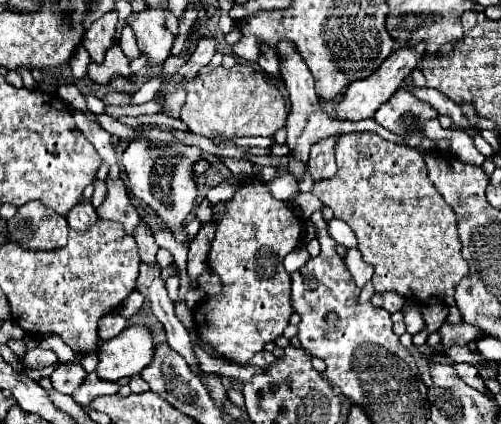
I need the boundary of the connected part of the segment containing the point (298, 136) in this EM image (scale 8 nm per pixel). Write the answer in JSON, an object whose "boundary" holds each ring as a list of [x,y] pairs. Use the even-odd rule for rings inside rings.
{"boundary":[[[280,41],[276,45],[278,49],[278,57],[280,59],[280,77],[284,79],[286,83],[286,89],[290,93],[290,115],[288,115],[288,123],[286,123],[286,131],[288,131],[288,137],[286,137],[286,145],[290,147],[290,155],[288,159],[294,159],[294,161],[300,161],[300,163],[308,163],[310,159],[310,149],[314,143],[326,139],[326,137],[332,137],[336,133],[348,133],[348,131],[374,131],[378,133],[380,137],[384,139],[390,139],[391,142],[394,142],[398,145],[406,145],[403,137],[396,135],[390,131],[386,131],[384,127],[378,127],[372,123],[372,119],[368,121],[362,121],[362,123],[350,123],[350,121],[338,121],[338,119],[332,119],[328,117],[322,107],[320,107],[320,101],[318,101],[318,95],[314,91],[314,77],[310,73],[310,69],[306,67],[306,63],[302,61],[302,55],[296,51],[294,43],[292,41]]]}

